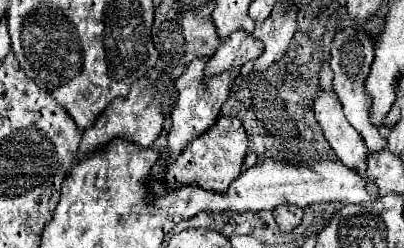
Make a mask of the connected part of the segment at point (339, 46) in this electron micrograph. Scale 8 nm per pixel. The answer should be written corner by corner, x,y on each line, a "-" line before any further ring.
344,28
342,32
338,32
334,36
332,60
330,60
330,68
334,72
334,92
338,94
338,100
342,104
342,110
344,110
348,122
364,138
368,152
382,152
388,144
386,144
386,138
382,136
380,128
370,122
372,98
370,98
370,94
366,90
366,78
370,74
372,60
374,60
374,44
368,38
368,32
364,28

